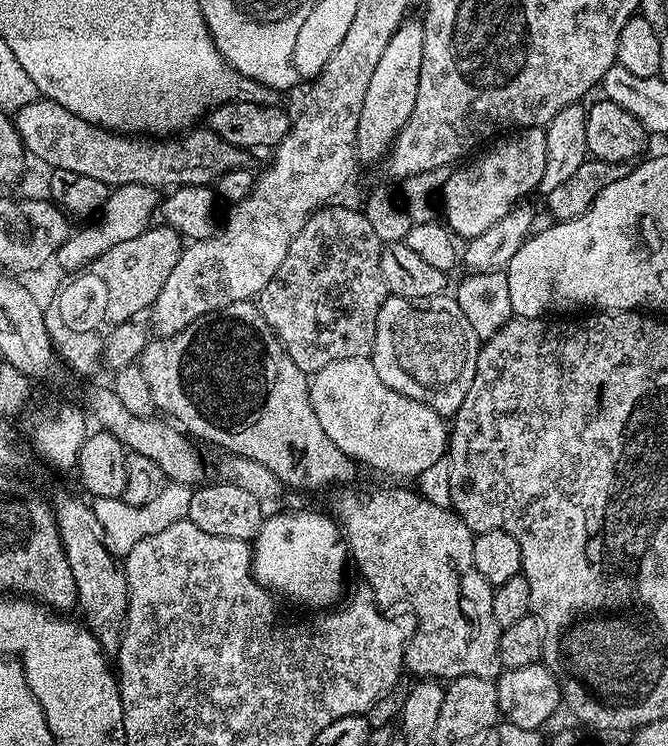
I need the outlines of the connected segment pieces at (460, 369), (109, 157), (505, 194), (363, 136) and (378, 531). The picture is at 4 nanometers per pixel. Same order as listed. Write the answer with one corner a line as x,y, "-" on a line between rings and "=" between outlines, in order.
445,294
425,300
407,300
401,296
389,295
378,310
370,359
374,370
378,370
378,378
382,378
382,382
386,382
390,390
430,406
442,417
452,418
462,406
462,398
466,398
470,382
474,382
474,370
478,366
481,343
466,314
462,314
458,302
451,295
=
37,98
30,106
22,106
14,114
14,123
29,157
37,156
52,170
70,170
73,174
87,174
112,188
171,190
180,186
215,185
221,176
243,168
249,163
247,151
218,138
211,128
196,126
175,138
149,138
143,134
111,132
97,124
70,114
58,102
=
543,127
521,128
501,135
492,146
489,152
481,151
476,154
481,156
473,155
467,162
453,167
444,181
442,220
458,238
486,234
498,218
506,218
512,208
540,187
542,170
546,170
546,134
=
405,19
404,23
390,38
374,75
370,77
370,86
366,89
366,99
362,102
362,114
358,114
358,138
356,155
361,161
383,161
396,141
396,136
406,126
414,102
418,99
418,74
422,70
422,38
424,37
423,19
=
344,486
339,489
340,492
337,494
336,497
333,498
332,502
334,504
334,508
336,512
334,511
335,519
338,521
341,529
342,529
342,535
348,545
348,550
350,553
350,560
351,563
354,565
356,564
356,568
358,571
361,572
362,575
364,575
364,580
367,585
367,587
370,589
373,600
376,601
377,604
384,606
388,604
396,604
399,602
399,600
405,600
406,603
409,604
410,607
413,608
414,611
416,611
416,628
414,624
414,631
411,633
410,639
407,644
404,646
404,667
407,669
407,671
410,673
413,672
413,677
416,678
431,678
437,682
451,682
453,680
457,680
460,676
486,676
489,678
496,678
499,677
501,671
502,671
502,665
500,662
500,634
501,629
497,628
496,623
494,622
494,618
492,617
492,593
494,591
493,585
488,584
486,582
486,578
482,578
482,574
478,574
478,570
474,570
474,550
472,549
472,537
474,535
473,529
469,528
467,522
464,521
464,518
462,516
459,516
458,513
452,511
451,507
445,506
444,508
440,504
435,504
432,500
427,500
424,496
419,496
416,492
411,492
408,488
352,488
356,486

